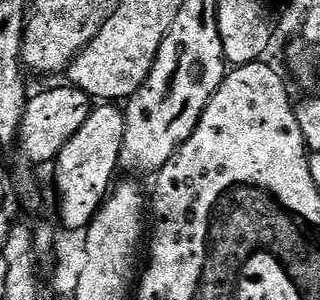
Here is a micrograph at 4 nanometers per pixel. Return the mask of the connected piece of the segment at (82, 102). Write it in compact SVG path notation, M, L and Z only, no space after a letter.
M71 84L56 86L53 90L44 90L41 94L33 93L24 109L24 118L20 121L18 150L21 150L36 166L55 163L65 144L72 139L74 132L86 124L94 108L93 99L86 92L77 90Z

